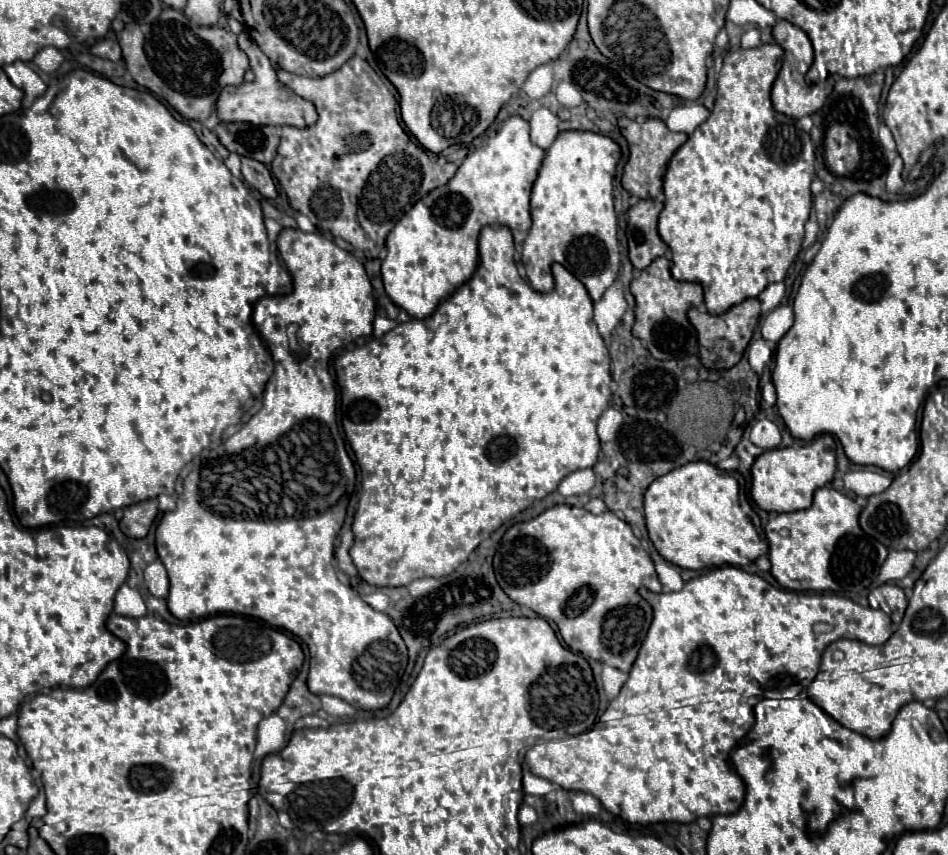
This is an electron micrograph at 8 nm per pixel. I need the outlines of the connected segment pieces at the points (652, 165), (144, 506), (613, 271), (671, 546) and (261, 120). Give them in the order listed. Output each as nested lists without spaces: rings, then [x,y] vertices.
[[[619,119],[619,129],[629,143],[629,161],[623,169],[621,185],[629,195],[639,199],[655,199],[663,189],[663,173],[673,157],[673,153],[687,141],[685,133],[673,133],[661,119],[647,119],[645,123],[637,123],[631,119]]]
[[[157,499],[139,501],[137,505],[129,505],[123,509],[123,519],[119,521],[119,527],[127,537],[143,539],[149,533],[157,513]]]
[[[561,131],[553,145],[547,149],[539,177],[531,193],[531,231],[523,241],[523,267],[531,287],[541,293],[553,289],[551,263],[557,261],[569,269],[589,291],[593,301],[599,301],[605,289],[615,283],[619,269],[619,243],[617,243],[617,215],[613,207],[613,175],[621,159],[621,147],[607,135],[593,131]]]
[[[693,461],[683,467],[669,471],[663,477],[657,477],[645,491],[645,521],[649,539],[655,549],[669,563],[694,571],[705,567],[721,567],[721,565],[749,565],[757,557],[767,555],[769,545],[765,533],[761,529],[761,521],[753,507],[749,505],[747,495],[739,489],[739,483],[733,475],[717,471],[715,465],[707,461]]]
[[[239,35],[239,47],[247,53],[250,69],[255,73],[253,83],[243,83],[239,87],[225,87],[217,99],[219,121],[247,121],[253,125],[291,125],[291,127],[309,127],[317,121],[315,105],[299,95],[295,95],[287,85],[277,81],[277,69],[269,57],[259,49],[257,43],[247,35]]]

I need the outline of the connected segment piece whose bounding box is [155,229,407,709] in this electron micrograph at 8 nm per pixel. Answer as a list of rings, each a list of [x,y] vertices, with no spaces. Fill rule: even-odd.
[[[283,229],[281,231],[281,235],[279,235],[279,239],[277,239],[277,249],[279,249],[279,255],[281,255],[281,259],[285,261],[285,267],[287,267],[287,271],[291,273],[291,279],[293,279],[293,291],[291,291],[291,295],[279,295],[279,297],[261,297],[261,301],[257,301],[257,305],[253,307],[253,325],[255,325],[255,329],[257,329],[257,333],[265,339],[265,343],[267,343],[267,347],[269,347],[269,351],[271,351],[271,355],[273,355],[273,361],[275,361],[274,373],[269,379],[266,387],[265,387],[265,397],[263,397],[263,405],[261,405],[261,409],[235,433],[235,435],[231,435],[229,439],[225,439],[223,443],[221,443],[221,455],[217,457],[217,459],[209,459],[209,451],[203,451],[203,455],[199,455],[195,461],[193,461],[193,465],[191,465],[191,471],[189,471],[189,475],[183,479],[183,491],[179,493],[179,497],[177,497],[177,507],[175,507],[175,511],[167,511],[167,513],[163,513],[159,523],[157,525],[157,529],[155,529],[155,543],[157,543],[157,555],[159,555],[159,559],[163,561],[163,565],[165,565],[165,569],[167,569],[167,575],[169,575],[169,597],[167,597],[167,609],[171,611],[171,615],[175,615],[177,619],[181,619],[181,621],[197,621],[197,619],[205,619],[205,617],[211,617],[211,615],[217,615],[217,613],[239,613],[239,615],[249,615],[249,617],[257,617],[257,619],[263,619],[263,621],[267,621],[269,625],[273,625],[273,627],[279,627],[279,629],[285,629],[285,631],[291,631],[293,635],[297,635],[301,641],[305,641],[307,643],[307,647],[309,647],[309,653],[311,653],[311,663],[309,663],[309,677],[307,677],[307,687],[309,687],[309,691],[311,693],[315,693],[315,695],[335,695],[335,697],[339,697],[339,699],[343,699],[343,701],[347,701],[347,703],[351,703],[351,705],[357,705],[357,709],[383,709],[383,707],[387,707],[389,705],[389,701],[391,701],[391,697],[393,697],[393,693],[395,693],[395,687],[399,685],[399,679],[401,679],[401,675],[403,675],[403,671],[405,671],[405,667],[407,667],[407,647],[405,647],[405,643],[403,643],[403,639],[401,639],[401,635],[399,635],[399,631],[397,631],[397,627],[395,627],[395,623],[391,621],[391,617],[389,615],[385,615],[385,613],[379,613],[379,611],[375,611],[375,609],[371,609],[361,597],[359,597],[359,593],[357,591],[353,591],[351,587],[347,587],[347,585],[343,585],[339,579],[337,579],[337,571],[335,571],[335,565],[333,565],[333,541],[335,541],[335,535],[339,533],[339,529],[341,529],[341,525],[343,525],[343,519],[345,519],[345,509],[347,509],[347,503],[349,503],[349,497],[351,497],[351,493],[353,493],[353,487],[355,487],[355,467],[353,467],[353,461],[349,459],[349,455],[347,455],[347,451],[345,451],[345,445],[343,445],[343,439],[341,439],[341,435],[339,435],[339,429],[337,429],[337,421],[335,421],[335,403],[337,403],[337,393],[335,393],[335,385],[333,385],[333,379],[331,379],[331,375],[329,374],[328,370],[325,367],[325,361],[319,361],[319,357],[325,357],[325,355],[319,355],[319,353],[333,353],[337,347],[341,347],[341,345],[347,345],[347,343],[351,343],[353,339],[359,339],[359,337],[367,337],[367,335],[371,335],[371,331],[373,331],[373,319],[375,319],[375,303],[373,303],[373,289],[371,289],[371,283],[369,283],[369,279],[367,279],[367,273],[365,273],[365,269],[363,269],[363,263],[361,261],[357,261],[351,253],[347,253],[347,251],[343,251],[341,247],[337,247],[333,241],[329,241],[329,239],[323,239],[319,233],[299,233],[297,229]],[[291,323],[297,323],[299,325],[299,329],[297,329],[297,335],[295,337],[291,337],[289,339],[289,335],[287,335],[287,327],[291,325]],[[289,483],[301,483],[303,485],[303,493],[299,493],[299,491],[293,491],[291,489],[291,485]]]

